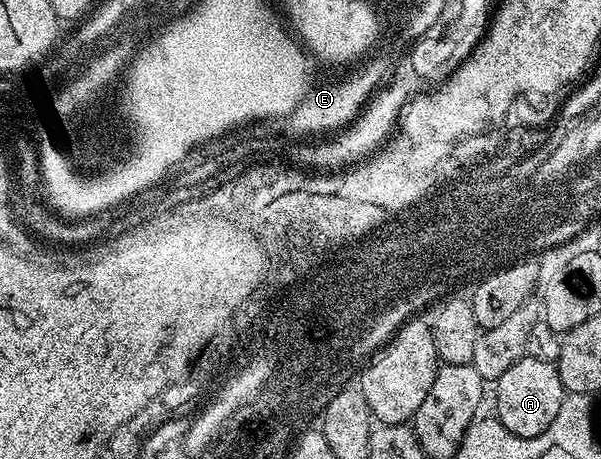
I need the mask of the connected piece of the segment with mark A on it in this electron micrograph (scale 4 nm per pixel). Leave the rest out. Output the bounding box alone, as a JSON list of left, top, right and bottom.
[494,355,565,437]

